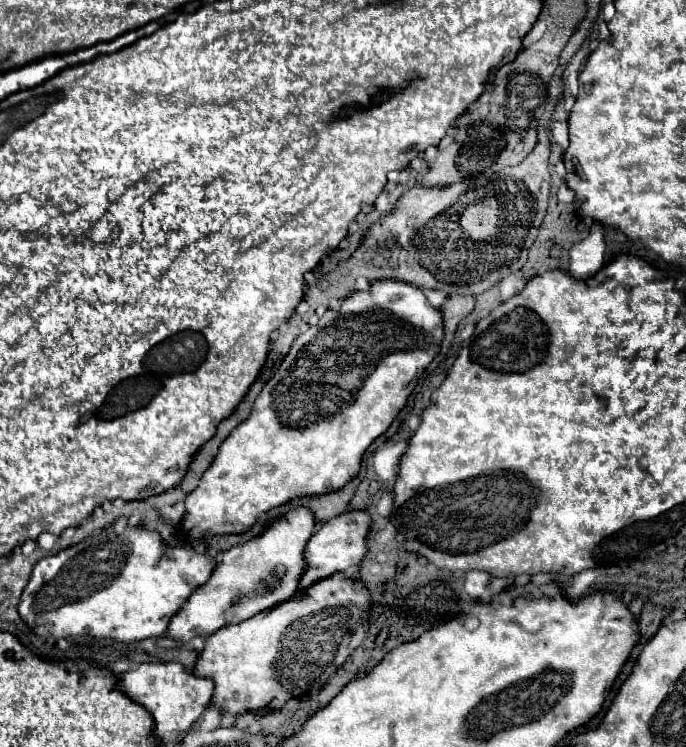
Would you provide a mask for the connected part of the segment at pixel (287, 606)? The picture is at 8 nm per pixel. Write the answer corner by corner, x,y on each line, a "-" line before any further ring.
334,574
302,590
284,604
264,610
240,624
224,626
208,636
204,642
204,650
198,654
198,660
194,664
194,676
204,676
214,682
210,706
218,708
222,714
238,716
240,712
258,712
262,708
268,708
278,698
278,694
280,708
284,708
288,700
300,700
308,696
312,692
312,686
314,690
320,690
326,680
344,664
352,650
362,644
362,638
366,634
366,604
368,592
360,580

